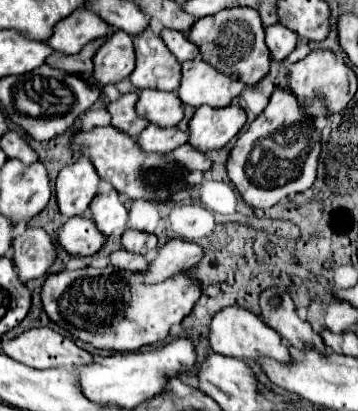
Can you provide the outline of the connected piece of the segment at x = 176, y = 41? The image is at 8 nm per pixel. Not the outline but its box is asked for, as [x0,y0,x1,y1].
[161,28,199,62]

